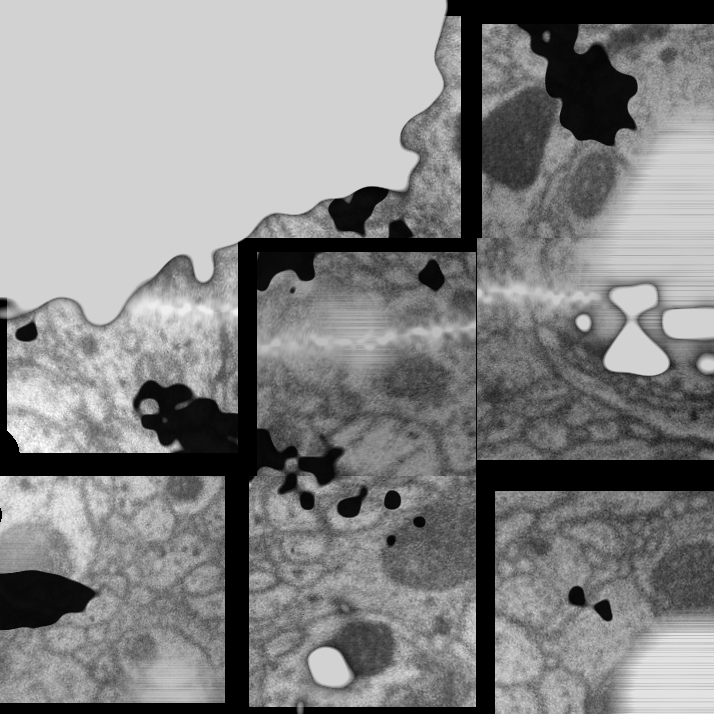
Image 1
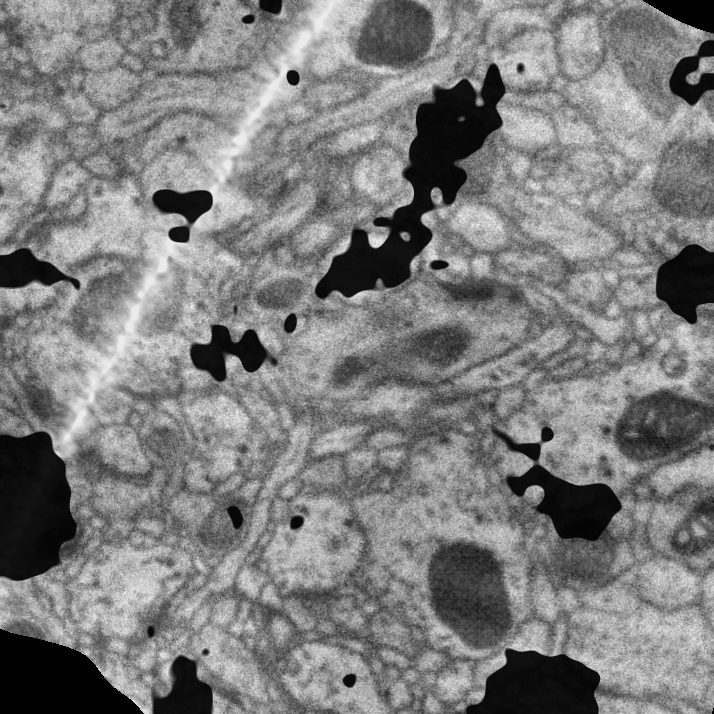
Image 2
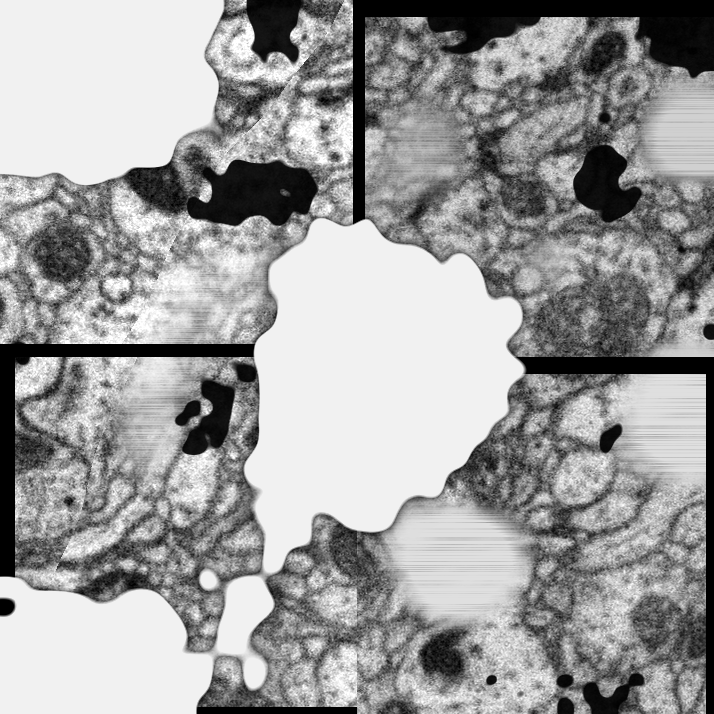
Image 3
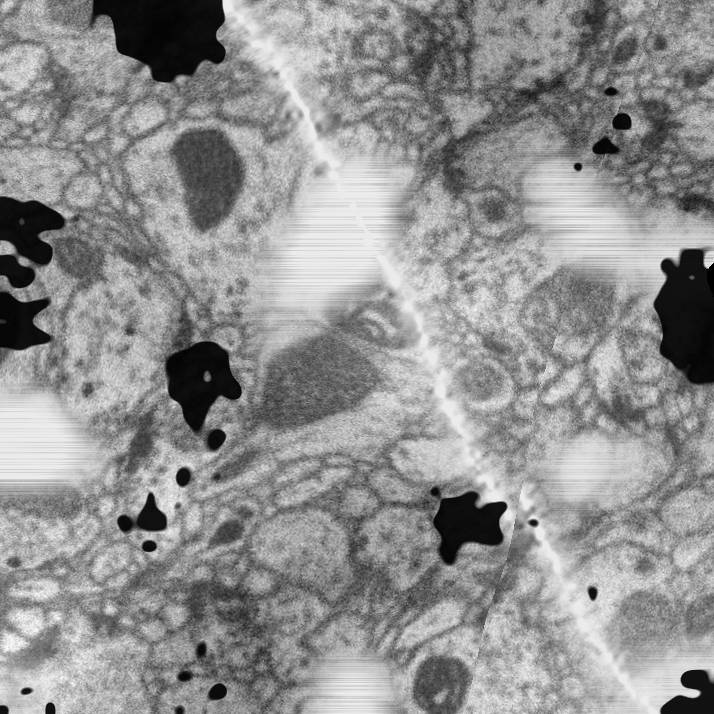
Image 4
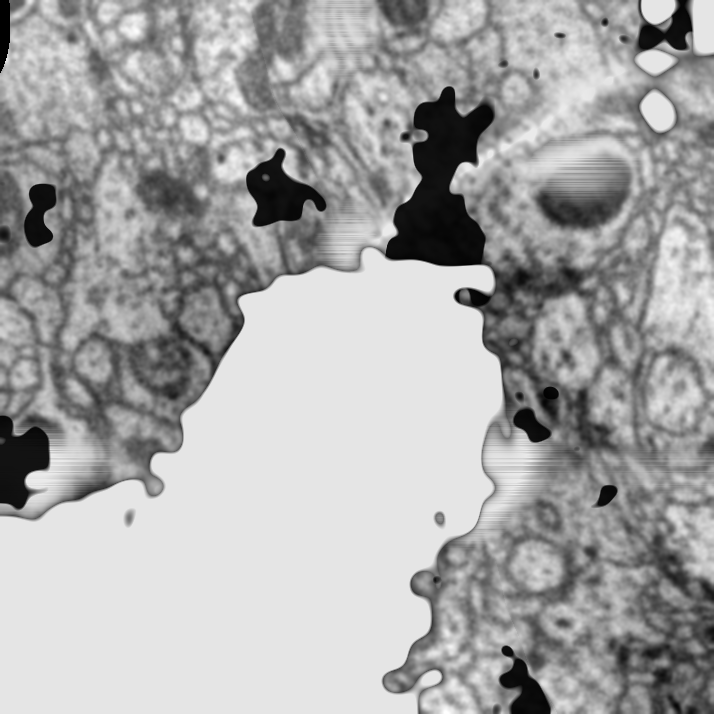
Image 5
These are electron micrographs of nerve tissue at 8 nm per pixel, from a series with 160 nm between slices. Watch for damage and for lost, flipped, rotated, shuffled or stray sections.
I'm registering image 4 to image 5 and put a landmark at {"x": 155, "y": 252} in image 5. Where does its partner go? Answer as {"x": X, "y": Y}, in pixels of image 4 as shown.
{"x": 241, "y": 590}

